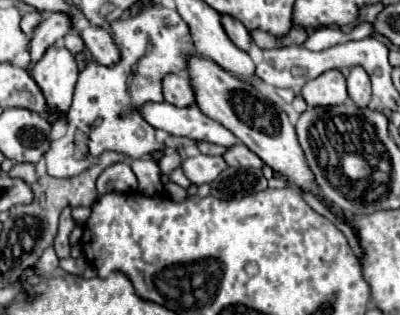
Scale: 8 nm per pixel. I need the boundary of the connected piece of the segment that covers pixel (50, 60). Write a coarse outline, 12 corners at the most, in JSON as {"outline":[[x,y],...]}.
{"outline":[[50,46],[32,78],[56,112],[70,108],[78,82],[74,54]]}

